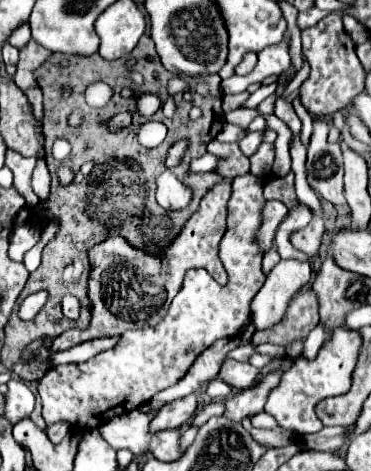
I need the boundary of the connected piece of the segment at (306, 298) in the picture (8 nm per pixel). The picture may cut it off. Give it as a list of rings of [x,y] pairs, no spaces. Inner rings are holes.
[[[313,290],[299,292],[289,310],[285,320],[279,326],[273,326],[269,330],[261,330],[253,334],[253,344],[277,344],[277,346],[287,346],[289,342],[301,338],[305,340],[307,334],[319,324],[319,302],[317,294]]]

